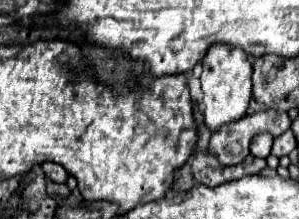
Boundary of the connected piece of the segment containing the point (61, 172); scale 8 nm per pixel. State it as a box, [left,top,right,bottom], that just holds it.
[41,162,67,182]

